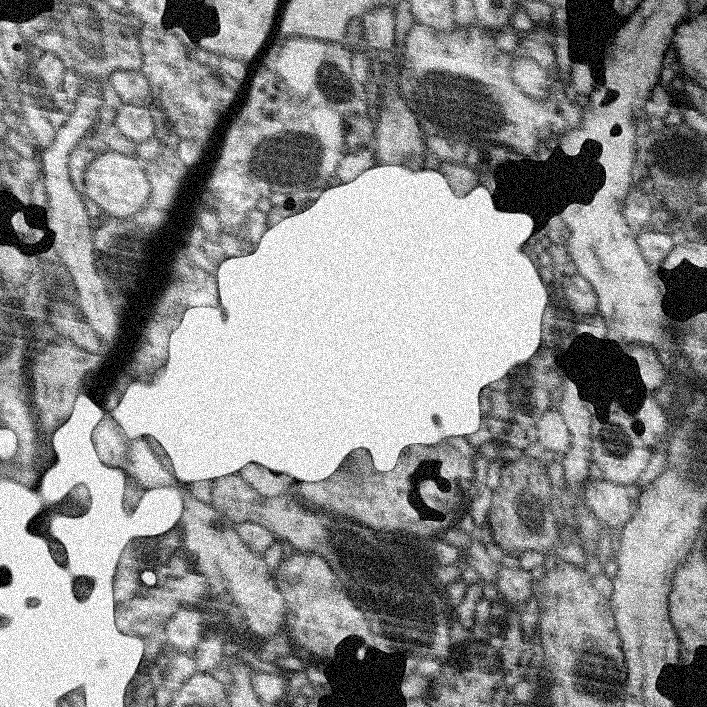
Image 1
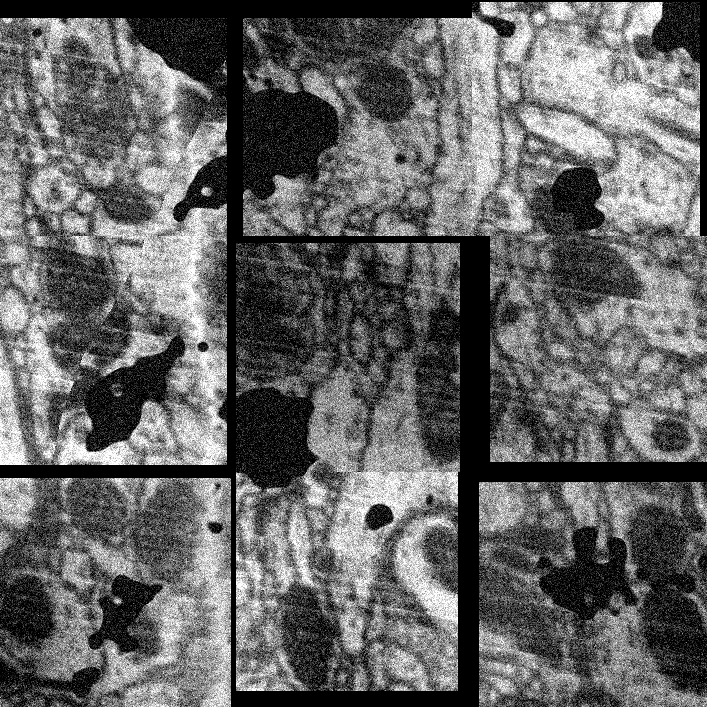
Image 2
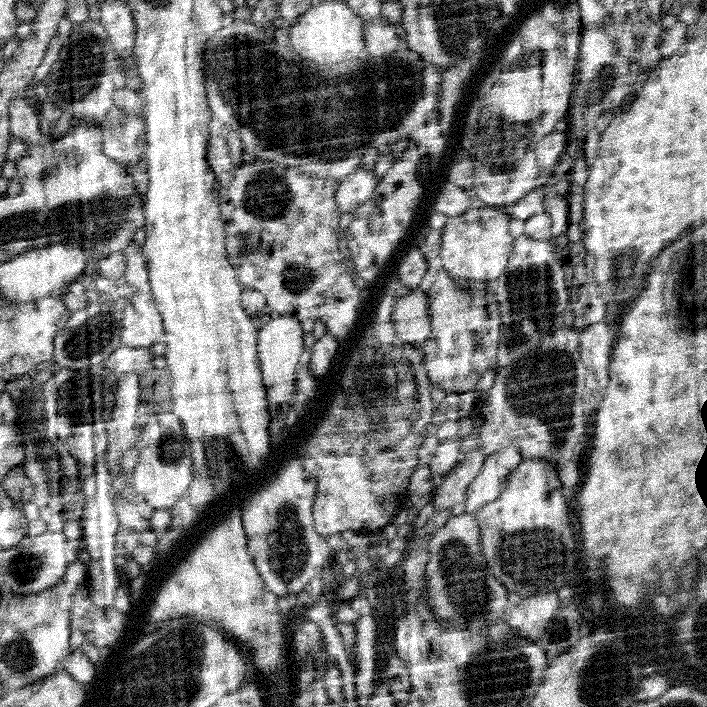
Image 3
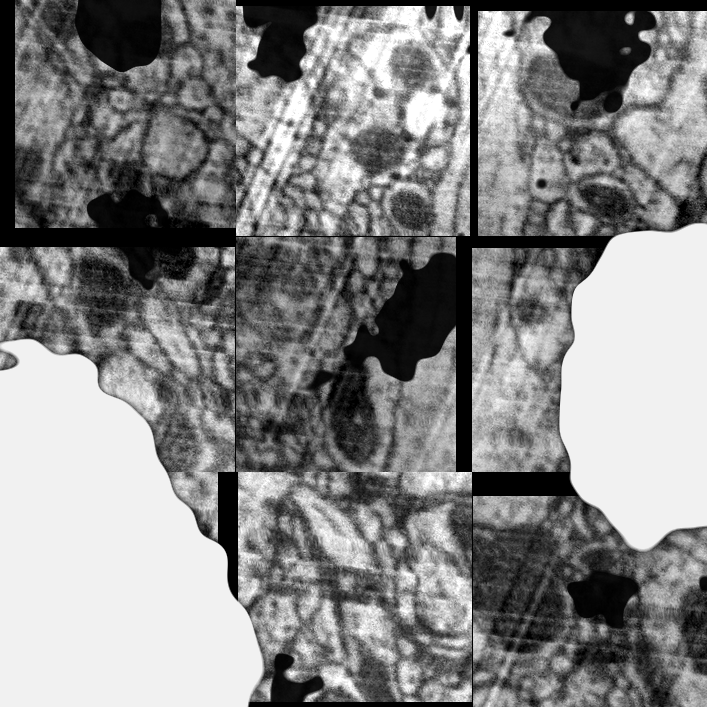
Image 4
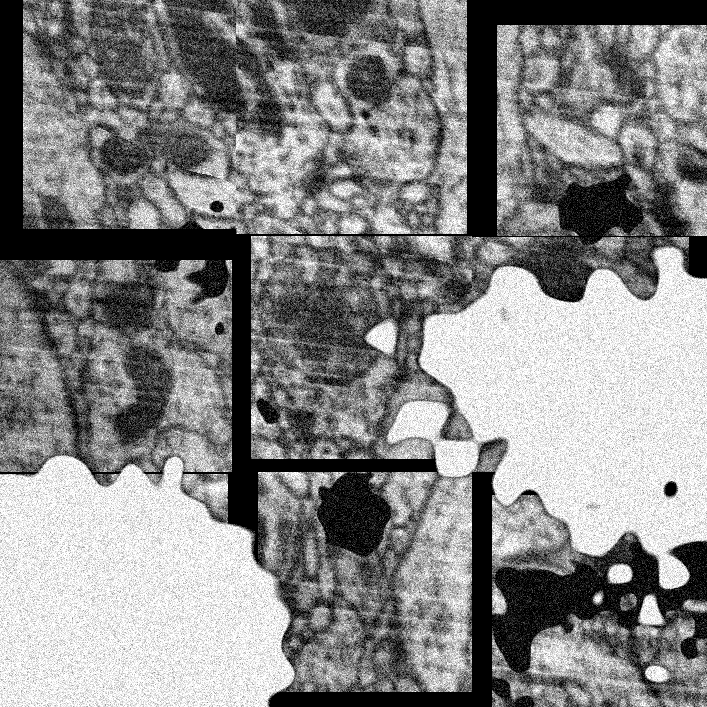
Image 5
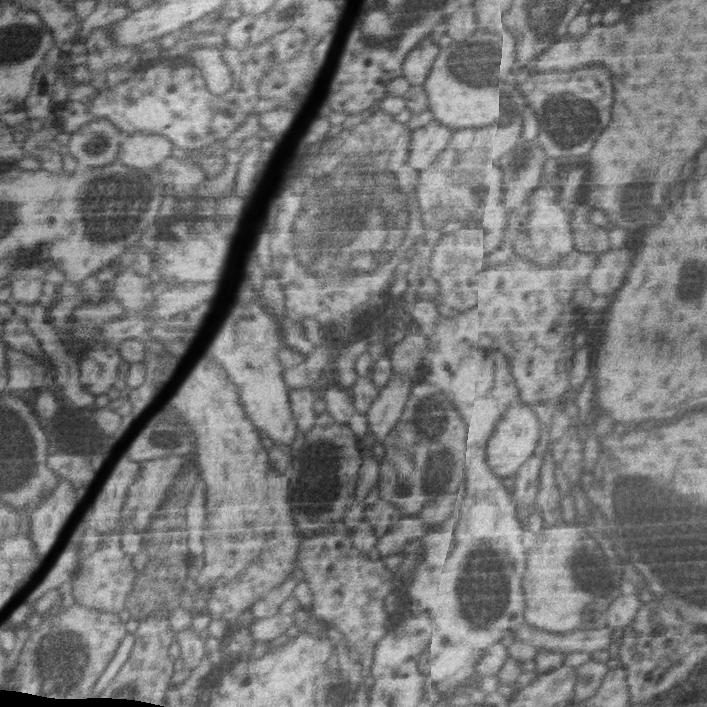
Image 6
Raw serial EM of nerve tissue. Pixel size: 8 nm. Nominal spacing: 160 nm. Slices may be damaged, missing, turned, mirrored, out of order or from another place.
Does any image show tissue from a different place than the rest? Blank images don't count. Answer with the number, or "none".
none

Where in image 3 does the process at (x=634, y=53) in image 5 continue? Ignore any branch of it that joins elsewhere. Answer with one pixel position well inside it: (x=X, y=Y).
(x=24, y=122)

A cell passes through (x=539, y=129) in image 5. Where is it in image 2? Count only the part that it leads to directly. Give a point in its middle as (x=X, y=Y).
(x=579, y=137)

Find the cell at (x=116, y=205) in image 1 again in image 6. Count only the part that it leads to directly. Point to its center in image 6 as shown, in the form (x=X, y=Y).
(x=488, y=78)

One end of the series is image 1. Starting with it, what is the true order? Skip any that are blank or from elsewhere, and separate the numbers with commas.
1, 4, 3, 2, 5, 6

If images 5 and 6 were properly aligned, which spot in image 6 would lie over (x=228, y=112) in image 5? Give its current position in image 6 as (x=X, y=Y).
(x=440, y=26)

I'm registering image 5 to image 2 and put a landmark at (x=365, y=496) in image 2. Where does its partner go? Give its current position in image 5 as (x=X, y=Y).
(x=449, y=515)

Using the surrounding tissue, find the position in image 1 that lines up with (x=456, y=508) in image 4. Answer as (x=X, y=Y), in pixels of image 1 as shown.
(x=344, y=537)

